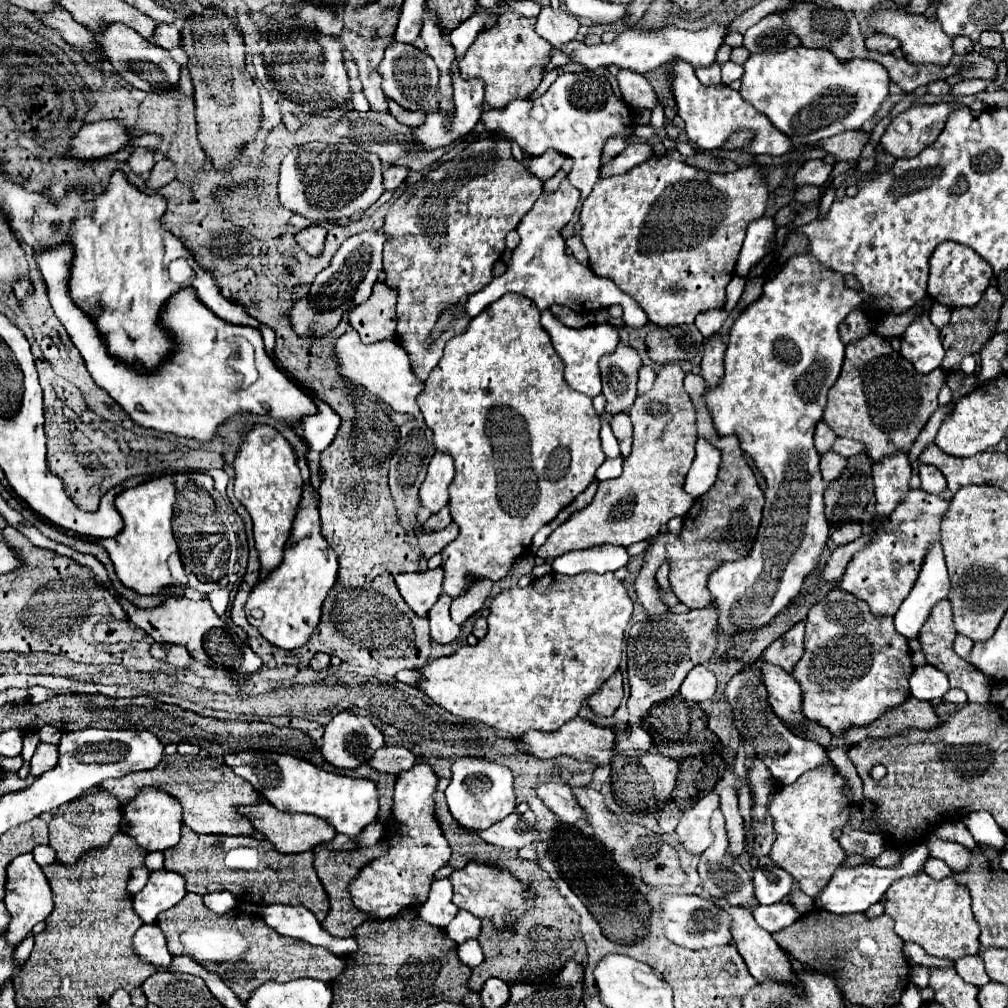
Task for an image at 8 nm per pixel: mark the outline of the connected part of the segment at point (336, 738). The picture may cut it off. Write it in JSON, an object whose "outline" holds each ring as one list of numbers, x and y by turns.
{"outline":[[339,712,325,726,321,752,325,760,337,768,357,768,383,744,381,730,369,718]]}

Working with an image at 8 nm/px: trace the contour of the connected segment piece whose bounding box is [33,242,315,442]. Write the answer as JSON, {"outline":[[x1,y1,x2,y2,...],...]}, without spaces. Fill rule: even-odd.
{"outline":[[61,242,51,250,35,252,33,258,47,284,49,302,55,310,55,316,65,326,75,348,81,352,95,384,101,386,117,404,121,404,121,408,131,416,133,422,145,428,155,428,159,432,189,436,205,442,213,438,217,426,223,420,237,412,269,414,271,418,281,420,289,426,299,422,301,416,315,412,313,400,299,386,295,386,267,356,261,332,257,328,235,326,217,318,205,304,201,304,193,288,181,288,179,292,175,292,161,312,161,326,173,340,173,352,155,370,137,372,135,366,123,364,107,352,107,344,97,324,71,300,69,272,73,260,73,244],[231,336,249,338,249,342,255,346,255,364,259,370,259,378,249,388,241,388,243,376,227,366,227,358,231,356,227,338]]}

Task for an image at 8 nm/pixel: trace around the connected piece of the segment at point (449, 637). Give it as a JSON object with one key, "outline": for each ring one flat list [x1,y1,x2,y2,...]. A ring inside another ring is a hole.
{"outline":[[441,594,439,600,429,610,429,624,431,624,431,638,439,644,451,644,459,636,459,624,455,624,449,616,451,598]]}

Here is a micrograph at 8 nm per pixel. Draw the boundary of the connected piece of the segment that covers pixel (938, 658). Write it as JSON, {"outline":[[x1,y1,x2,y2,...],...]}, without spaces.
{"outline":[[941,600,941,602,937,602,937,604,933,606,929,618,925,620,925,624,921,626,921,632,919,632,919,636,917,636,917,640,919,640,919,644,921,644,921,650,923,650,923,654,925,654,925,660,927,660,927,664,931,664,931,666,939,668,941,672,945,672,947,678,949,678,951,688,963,690,963,692,967,694,969,702,981,702,981,704,985,704,985,702,989,700,989,682,985,680,985,676,983,676,975,666,971,666,971,664,965,662,961,656,955,654,955,650,953,650,953,640,955,640,955,636,957,636,957,632,955,632,955,628,953,628,951,604,949,604,949,600]]}

